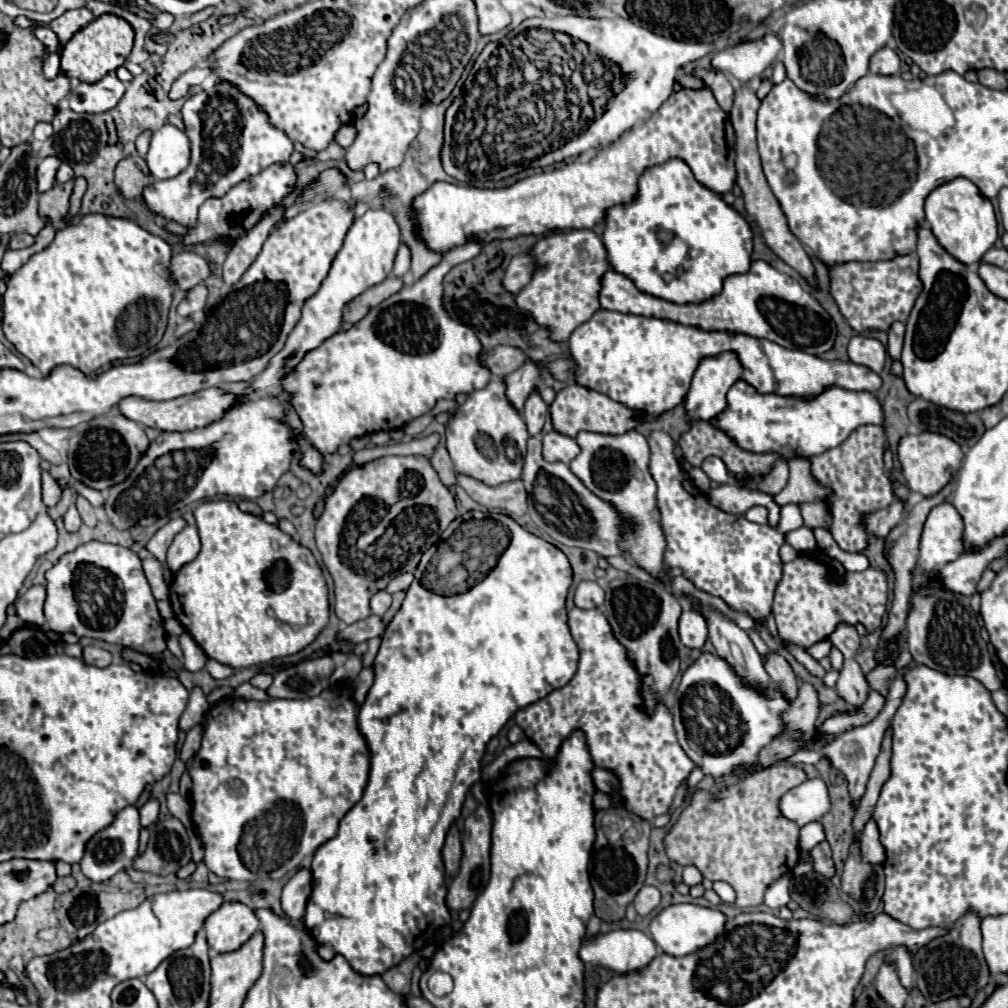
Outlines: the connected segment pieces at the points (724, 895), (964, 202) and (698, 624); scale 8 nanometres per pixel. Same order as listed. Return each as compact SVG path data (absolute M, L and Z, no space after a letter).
M713 882L713 890L717 892L717 896L723 902L727 902L727 904L733 904L735 902L735 890L727 882Z
M963 176L943 182L929 192L925 200L925 220L931 232L937 236L939 244L963 264L979 262L981 256L997 240L997 218L993 204L979 192L979 188L971 180Z
M685 608L679 618L679 636L687 648L701 648L707 640L707 622L701 614Z

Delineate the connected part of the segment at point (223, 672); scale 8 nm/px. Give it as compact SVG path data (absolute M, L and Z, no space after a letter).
M210 658L207 660L205 668L215 679L225 679L235 673L235 670L232 668L222 665Z

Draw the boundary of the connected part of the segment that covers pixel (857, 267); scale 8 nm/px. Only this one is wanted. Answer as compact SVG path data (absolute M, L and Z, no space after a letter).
M897 256L897 260L887 262L849 262L829 268L831 276L831 294L849 322L857 332L863 330L889 330L889 326L899 320L905 322L917 292L921 292L921 280L917 276L917 256Z

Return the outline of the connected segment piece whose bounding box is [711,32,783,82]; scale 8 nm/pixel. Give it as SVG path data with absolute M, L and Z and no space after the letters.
M767 32L759 40L747 40L719 50L711 60L711 66L735 76L741 82L749 82L753 76L761 76L763 70L775 62L781 48L781 38Z

